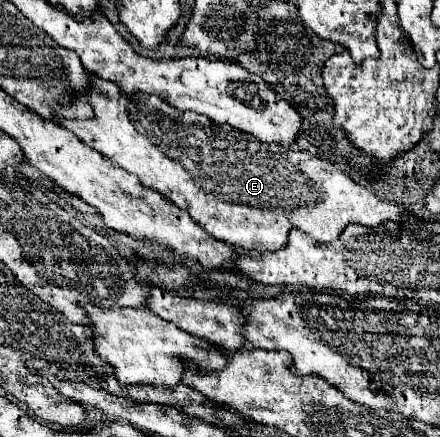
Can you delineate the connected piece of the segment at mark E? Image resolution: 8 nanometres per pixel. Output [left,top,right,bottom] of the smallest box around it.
[60,78,408,250]

